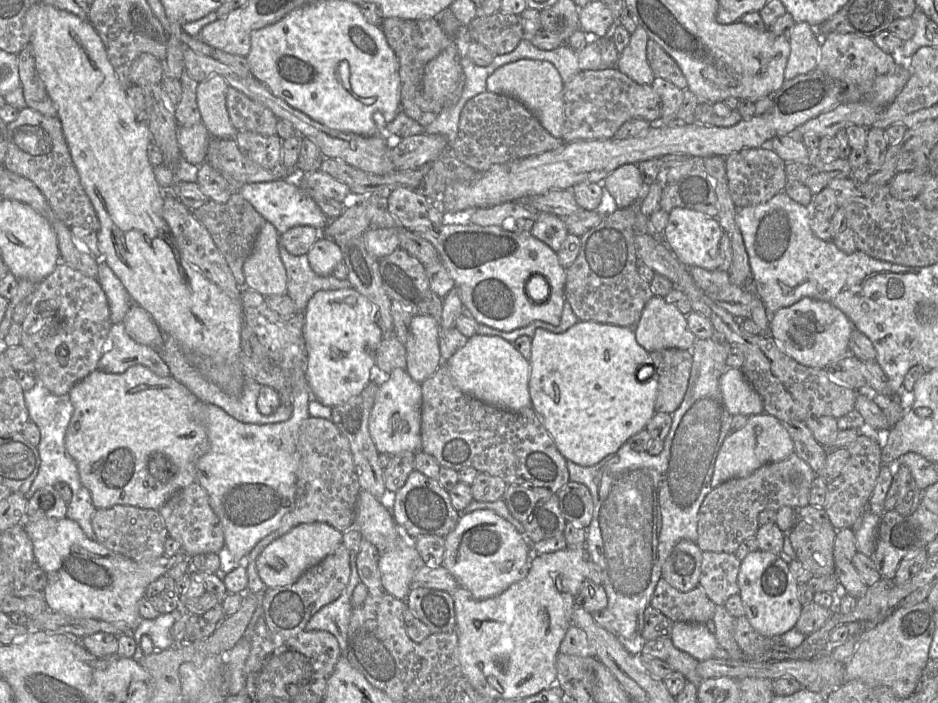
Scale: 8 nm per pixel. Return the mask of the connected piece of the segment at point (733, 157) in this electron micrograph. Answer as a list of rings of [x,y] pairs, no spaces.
[[[769,141],[759,148],[734,152],[725,157],[725,160],[729,192],[737,208],[765,203],[785,190],[787,183],[786,162],[771,149]]]

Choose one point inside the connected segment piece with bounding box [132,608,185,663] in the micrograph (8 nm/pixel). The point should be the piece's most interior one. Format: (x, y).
(158, 630)

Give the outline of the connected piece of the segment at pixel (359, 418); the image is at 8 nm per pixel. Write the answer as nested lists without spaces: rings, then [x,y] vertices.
[[[370,380],[359,395],[350,398],[343,404],[331,407],[331,420],[339,429],[340,433],[349,441],[355,472],[357,474],[361,490],[369,492],[376,499],[381,501],[386,491],[384,470],[379,465],[378,460],[380,453],[377,451],[368,429],[370,413],[374,405],[378,389],[379,386]]]

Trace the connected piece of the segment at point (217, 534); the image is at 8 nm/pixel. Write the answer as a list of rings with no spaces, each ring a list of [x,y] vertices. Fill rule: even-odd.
[[[198,482],[177,491],[158,510],[164,520],[168,536],[181,544],[181,551],[188,558],[196,555],[218,554],[224,547],[224,531],[218,516],[213,511],[207,492]]]

